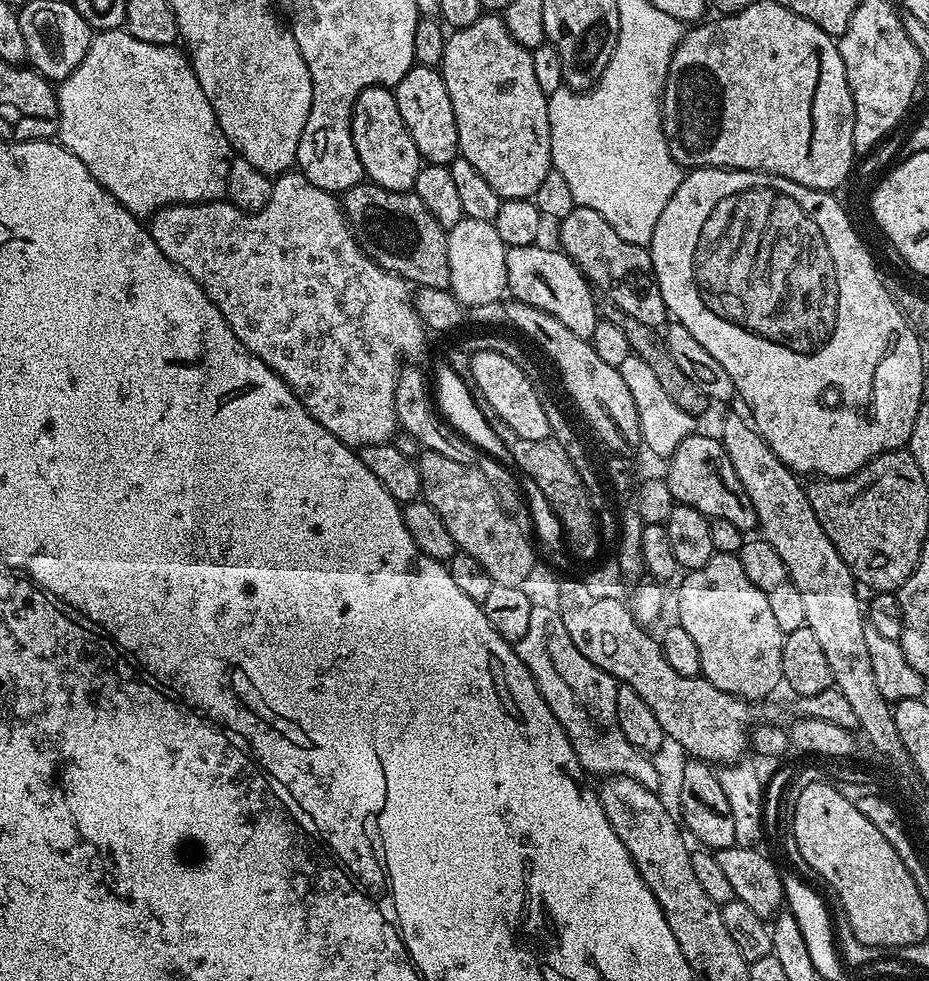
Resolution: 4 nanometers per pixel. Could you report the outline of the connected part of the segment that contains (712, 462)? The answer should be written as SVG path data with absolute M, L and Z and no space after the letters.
M693 434L678 442L678 450L667 457L666 479L673 501L690 506L712 520L726 518L726 522L734 522L741 530L755 529L754 502L750 502L750 494L746 494L746 486L742 486L723 444L715 435L700 435Z

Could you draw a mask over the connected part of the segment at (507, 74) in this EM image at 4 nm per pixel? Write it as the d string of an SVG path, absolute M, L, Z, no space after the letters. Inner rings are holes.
M485 14L478 18L478 22L474 22L474 26L457 28L448 36L446 50L442 54L442 62L438 66L438 71L446 82L446 94L450 94L450 106L454 106L454 122L458 126L459 155L466 162L470 162L470 166L474 166L474 170L478 170L478 174L482 174L482 178L486 178L486 182L490 182L491 188L500 195L501 200L526 200L535 197L539 184L543 182L548 172L553 171L553 166L552 151L550 150L548 96L542 90L542 86L538 86L538 77L534 74L531 51L523 48L518 42L514 42L514 38L506 30L503 19L499 15Z

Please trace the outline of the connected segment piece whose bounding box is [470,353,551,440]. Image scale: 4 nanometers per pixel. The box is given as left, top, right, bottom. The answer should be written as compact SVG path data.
M500 353L474 357L470 370L473 372L471 383L479 399L492 408L494 414L498 414L502 422L506 422L506 426L512 427L514 434L522 434L522 438L535 440L549 439L551 426L546 418L545 401L540 400L536 393L537 385L526 372Z

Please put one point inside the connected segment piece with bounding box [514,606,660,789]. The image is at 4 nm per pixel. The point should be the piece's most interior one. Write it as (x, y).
(583, 697)

